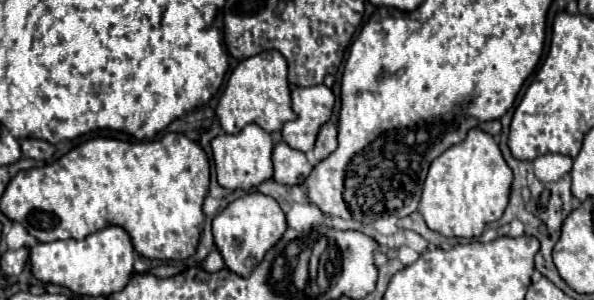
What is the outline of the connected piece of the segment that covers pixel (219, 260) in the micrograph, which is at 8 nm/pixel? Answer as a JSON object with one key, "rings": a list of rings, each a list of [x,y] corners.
{"rings":[[[213,248],[211,252],[209,252],[209,256],[199,264],[205,272],[219,272],[219,270],[223,270],[225,268],[225,262],[223,262],[223,256]]]}

